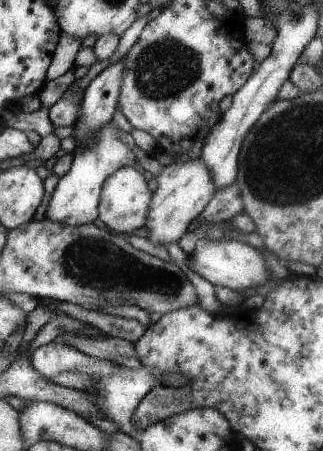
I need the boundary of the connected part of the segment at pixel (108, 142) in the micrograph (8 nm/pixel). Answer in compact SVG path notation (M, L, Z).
M110 119L74 150L69 170L58 178L43 217L71 226L91 223L98 218L100 188L107 175L121 167L133 167L140 172L143 170L131 148L117 137L119 131L119 127Z

